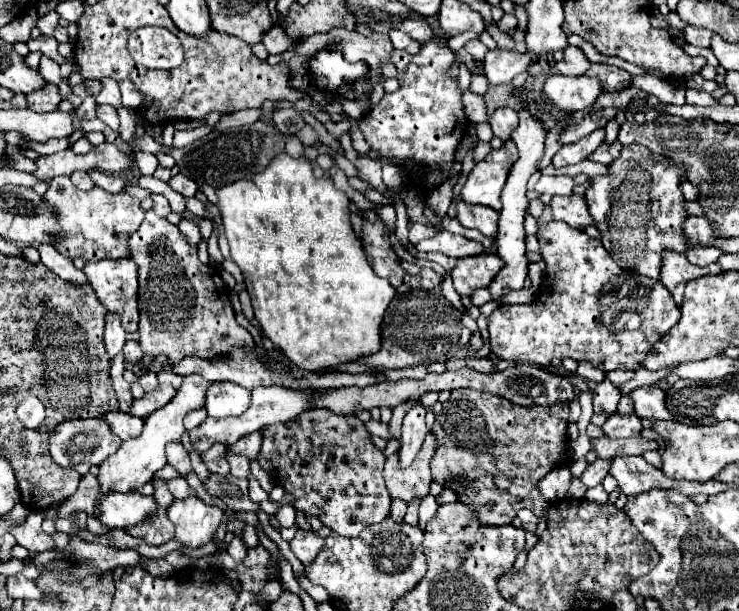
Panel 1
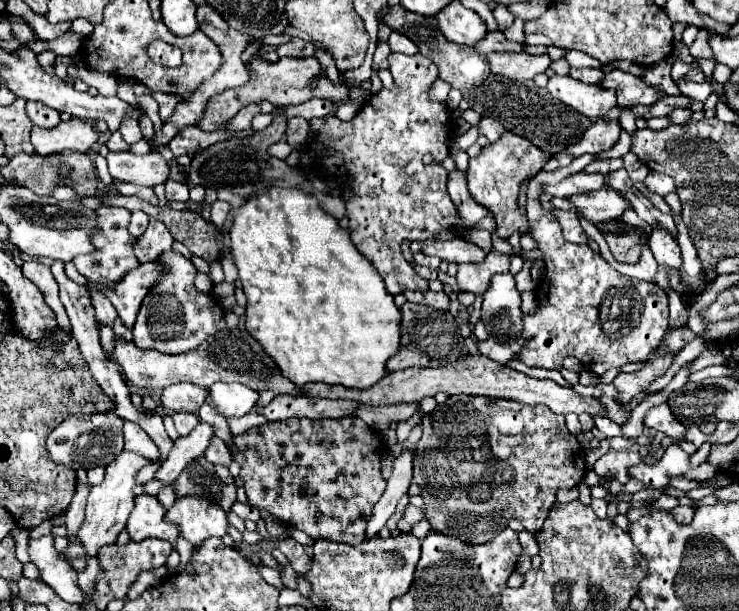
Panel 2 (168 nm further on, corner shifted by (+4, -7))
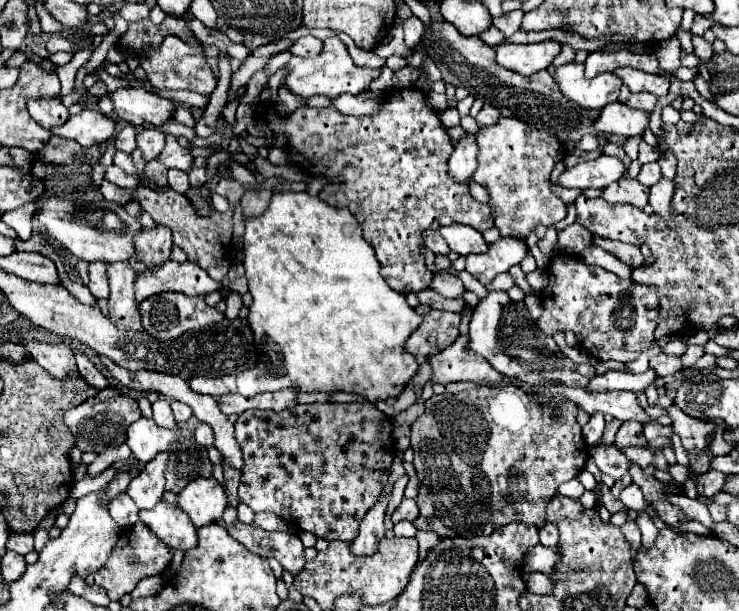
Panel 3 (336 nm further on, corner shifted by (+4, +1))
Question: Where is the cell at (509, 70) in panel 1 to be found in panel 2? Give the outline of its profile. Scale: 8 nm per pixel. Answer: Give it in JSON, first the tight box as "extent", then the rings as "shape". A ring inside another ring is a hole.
{"extent":[487,52,551,80],"shape":[[[493,52],[493,54],[487,54],[487,60],[493,74],[507,76],[511,80],[531,80],[533,76],[545,72],[551,64],[549,54],[535,56],[527,52],[519,52],[519,54]]]}

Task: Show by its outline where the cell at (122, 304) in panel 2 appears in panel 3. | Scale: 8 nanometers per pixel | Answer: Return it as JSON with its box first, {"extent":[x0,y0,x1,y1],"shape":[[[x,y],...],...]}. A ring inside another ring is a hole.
{"extent":[135,260,221,302],"shape":[[[165,260],[155,268],[147,268],[145,272],[137,274],[137,280],[135,280],[137,302],[143,302],[145,298],[167,290],[185,292],[187,296],[199,296],[199,294],[205,296],[219,288],[221,288],[221,282],[211,280],[211,276],[195,262],[181,264],[175,260]]]}

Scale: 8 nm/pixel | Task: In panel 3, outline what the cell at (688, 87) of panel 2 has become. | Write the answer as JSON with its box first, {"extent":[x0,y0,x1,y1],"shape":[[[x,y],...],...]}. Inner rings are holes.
{"extent":[657,36,681,72],"shape":[[[673,36],[669,42],[663,42],[661,46],[657,48],[657,60],[659,60],[659,66],[667,72],[675,72],[681,68],[681,46],[679,46],[679,40],[677,36]]]}

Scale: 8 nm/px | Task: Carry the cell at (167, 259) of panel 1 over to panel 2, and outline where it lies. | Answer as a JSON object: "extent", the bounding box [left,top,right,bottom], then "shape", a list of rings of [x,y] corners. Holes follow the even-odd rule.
{"extent":[133,252,225,354],"shape":[[[165,252],[159,262],[165,264],[165,274],[159,284],[151,288],[141,304],[137,322],[133,326],[133,342],[139,344],[139,348],[151,348],[163,354],[189,352],[197,348],[207,336],[225,328],[223,310],[215,298],[199,294],[195,290],[193,280],[197,270],[187,258],[177,252]]]}

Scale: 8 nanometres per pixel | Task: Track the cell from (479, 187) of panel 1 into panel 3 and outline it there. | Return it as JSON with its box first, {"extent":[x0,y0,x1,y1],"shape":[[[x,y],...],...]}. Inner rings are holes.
{"extent":[473,118,567,238],"shape":[[[499,118],[499,122],[495,126],[487,126],[481,128],[475,136],[477,146],[479,146],[479,166],[473,174],[473,180],[477,184],[481,184],[483,188],[487,188],[491,200],[491,214],[495,220],[495,226],[499,228],[501,236],[515,236],[515,238],[525,238],[529,236],[529,232],[537,226],[537,224],[545,224],[551,226],[559,220],[565,218],[567,214],[567,206],[561,202],[561,198],[557,198],[551,190],[549,190],[549,174],[553,170],[555,160],[563,158],[563,150],[559,140],[555,140],[555,136],[547,136],[535,128],[531,128],[529,124],[523,124],[521,120],[515,118]]]}

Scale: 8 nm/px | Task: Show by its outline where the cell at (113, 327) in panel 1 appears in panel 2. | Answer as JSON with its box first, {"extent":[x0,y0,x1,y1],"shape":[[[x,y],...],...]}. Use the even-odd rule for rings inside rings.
{"extent":[87,284,117,326],"shape":[[[87,284],[87,290],[91,292],[91,300],[93,300],[91,304],[93,304],[93,308],[95,308],[97,320],[103,322],[103,324],[107,324],[107,326],[111,326],[111,322],[117,318],[117,312],[115,312],[113,304],[107,300],[107,296],[105,296],[103,292],[97,292],[97,290],[91,288],[89,284]]]}

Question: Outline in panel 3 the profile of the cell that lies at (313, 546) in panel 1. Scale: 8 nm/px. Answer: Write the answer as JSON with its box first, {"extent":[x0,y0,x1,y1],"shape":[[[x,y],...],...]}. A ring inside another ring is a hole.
{"extent":[227,524,305,576],"shape":[[[241,524],[227,526],[229,534],[239,540],[247,550],[259,556],[273,556],[279,564],[289,570],[293,576],[301,572],[305,566],[305,546],[301,544],[297,534],[291,532],[267,532],[257,528],[255,524]]]}

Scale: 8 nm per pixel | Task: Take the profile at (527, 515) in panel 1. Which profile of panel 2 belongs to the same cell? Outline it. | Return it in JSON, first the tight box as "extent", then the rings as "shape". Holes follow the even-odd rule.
{"extent":[519,532,539,558],"shape":[[[521,532],[521,534],[519,534],[519,542],[521,542],[521,546],[523,546],[523,554],[525,554],[525,556],[533,558],[533,556],[539,554],[539,546],[537,546],[537,540],[535,540],[533,534]]]}

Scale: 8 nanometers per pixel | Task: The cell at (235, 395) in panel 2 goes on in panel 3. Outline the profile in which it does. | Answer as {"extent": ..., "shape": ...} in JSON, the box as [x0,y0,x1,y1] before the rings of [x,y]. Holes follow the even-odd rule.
{"extent":[237,192,421,402],"shape":[[[275,192],[271,196],[269,208],[263,212],[263,216],[247,218],[245,220],[245,236],[243,236],[243,266],[245,266],[245,278],[249,280],[249,292],[253,296],[253,302],[249,306],[249,326],[255,336],[255,344],[259,348],[259,364],[255,372],[239,372],[237,374],[237,392],[241,396],[255,396],[261,392],[277,392],[283,388],[295,388],[301,392],[357,392],[365,396],[369,402],[385,400],[387,396],[399,396],[405,384],[417,374],[419,364],[411,354],[403,352],[403,344],[415,332],[415,328],[421,324],[421,316],[407,304],[405,296],[399,292],[393,292],[383,276],[379,274],[379,262],[375,258],[375,252],[371,244],[363,238],[361,226],[355,220],[355,216],[347,208],[333,208],[325,204],[319,196],[311,196],[307,192]]]}

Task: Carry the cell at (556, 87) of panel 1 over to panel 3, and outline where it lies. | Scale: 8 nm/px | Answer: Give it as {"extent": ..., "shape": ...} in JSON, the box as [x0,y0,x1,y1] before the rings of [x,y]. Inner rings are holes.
{"extent":[555,62,623,110],"shape":[[[577,62],[559,66],[555,82],[559,84],[563,96],[567,96],[583,108],[593,110],[603,108],[603,104],[615,102],[623,84],[615,74],[599,74],[595,78],[585,78],[583,64]]]}

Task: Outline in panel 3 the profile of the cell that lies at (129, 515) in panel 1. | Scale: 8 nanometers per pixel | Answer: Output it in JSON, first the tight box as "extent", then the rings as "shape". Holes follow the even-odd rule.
{"extent":[139,500,197,552],"shape":[[[159,500],[151,510],[141,510],[139,522],[171,548],[187,552],[197,544],[197,530],[187,512],[165,500]]]}

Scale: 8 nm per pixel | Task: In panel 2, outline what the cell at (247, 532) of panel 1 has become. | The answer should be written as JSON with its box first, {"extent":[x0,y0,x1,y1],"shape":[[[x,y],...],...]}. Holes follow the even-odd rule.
{"extent":[257,566,283,590],"shape":[[[258,566],[257,569],[263,577],[263,579],[271,586],[277,588],[278,590],[282,589],[283,583],[281,581],[280,574],[277,570],[270,568],[268,566]]]}

